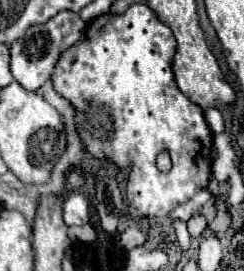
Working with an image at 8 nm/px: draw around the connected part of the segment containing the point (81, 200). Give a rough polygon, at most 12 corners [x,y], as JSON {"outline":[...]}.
{"outline":[[73,193],[63,203],[67,225],[89,221],[89,201]]}

